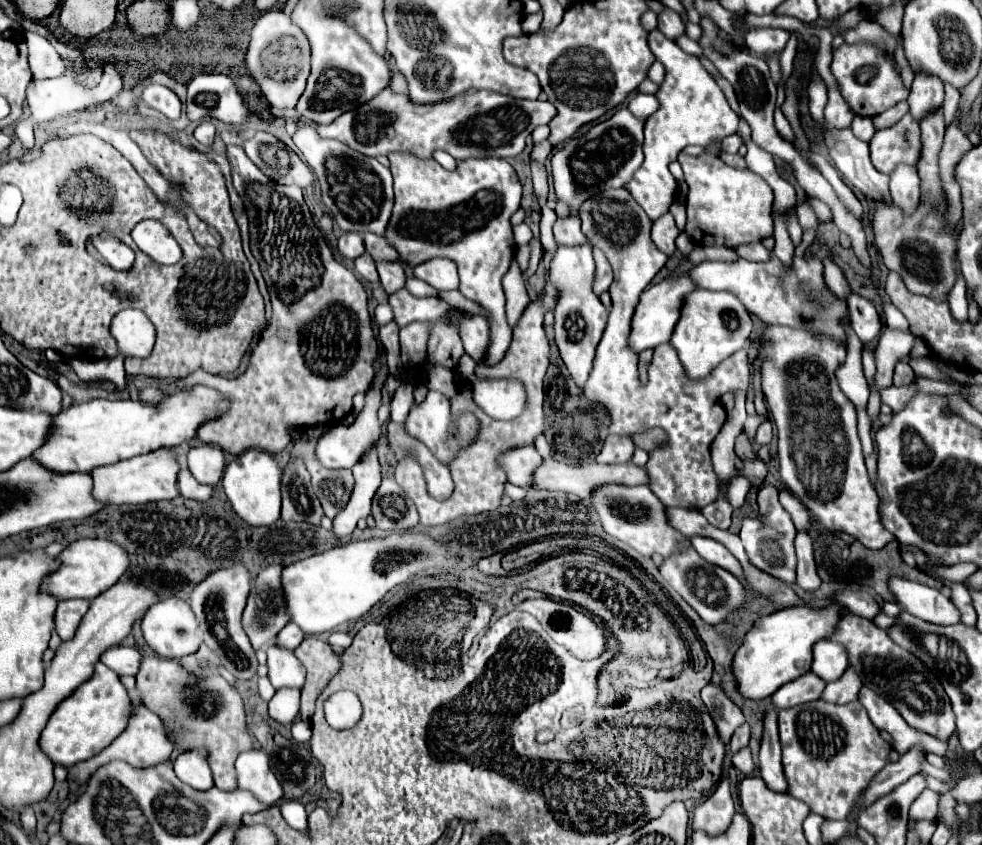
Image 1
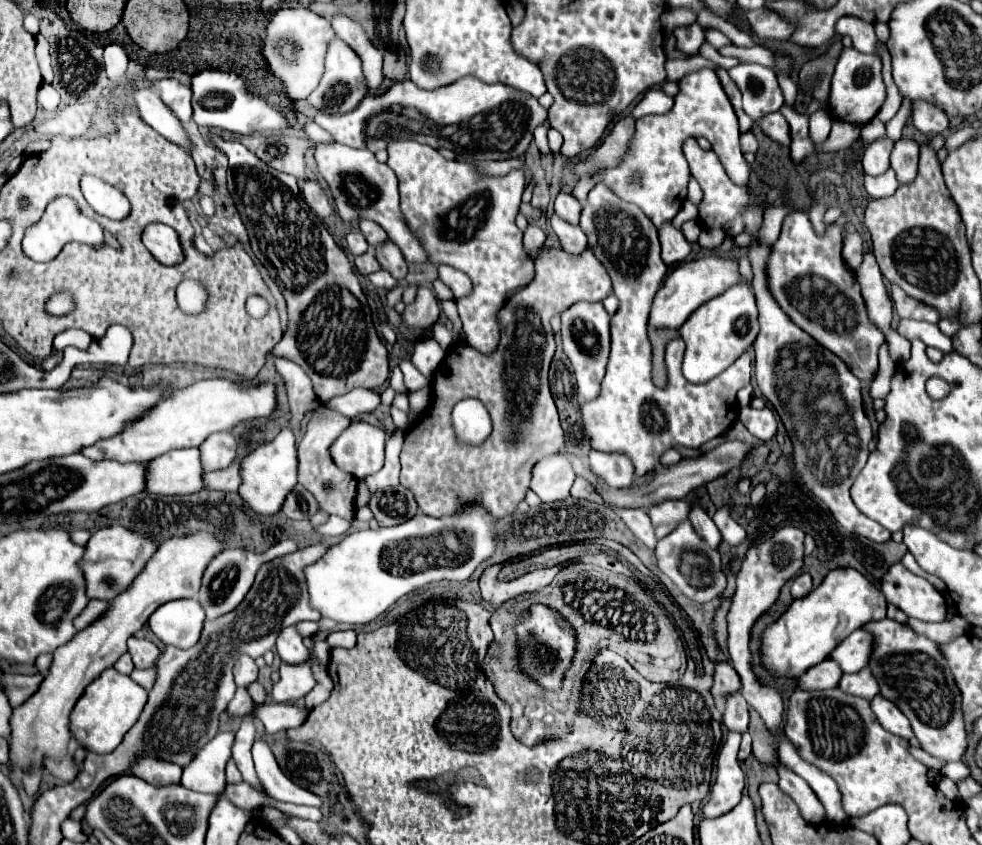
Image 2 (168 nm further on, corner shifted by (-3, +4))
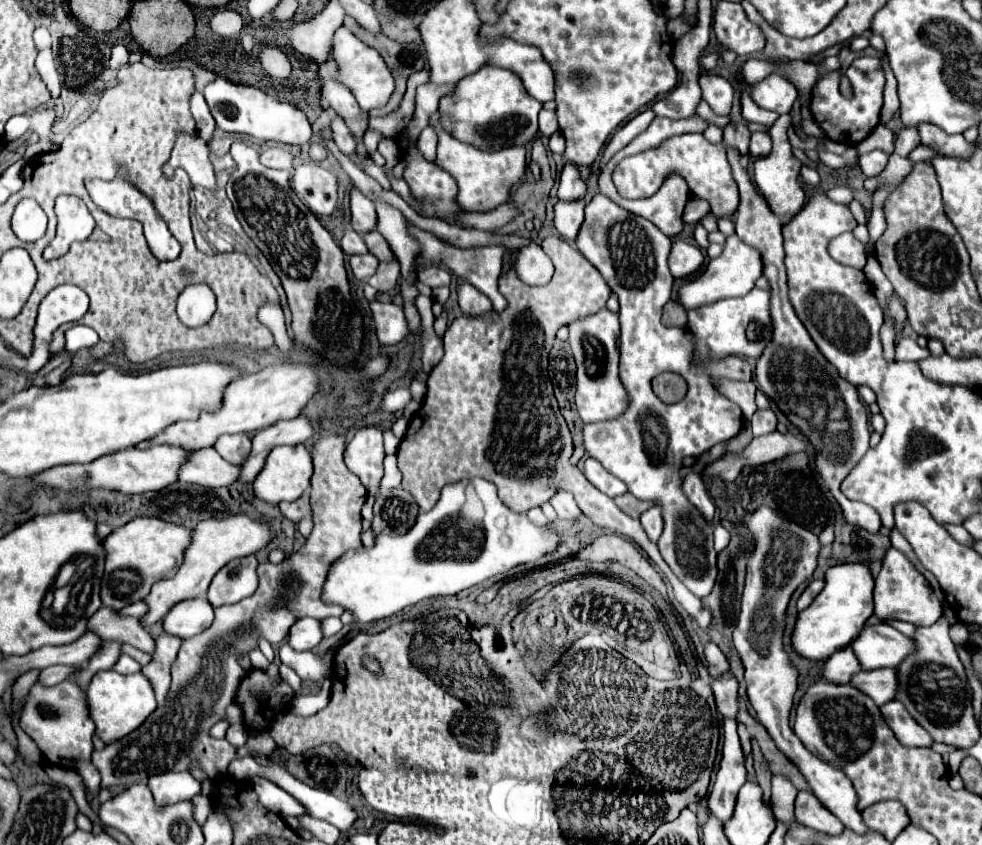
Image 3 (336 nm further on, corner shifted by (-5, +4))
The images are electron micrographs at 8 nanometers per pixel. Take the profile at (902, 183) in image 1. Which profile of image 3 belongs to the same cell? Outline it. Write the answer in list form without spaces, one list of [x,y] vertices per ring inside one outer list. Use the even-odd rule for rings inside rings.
[[[905,127],[899,135],[897,135],[897,141],[895,141],[895,153],[901,155],[901,157],[907,157],[915,145],[919,145],[921,139],[919,139],[919,133],[915,127]]]

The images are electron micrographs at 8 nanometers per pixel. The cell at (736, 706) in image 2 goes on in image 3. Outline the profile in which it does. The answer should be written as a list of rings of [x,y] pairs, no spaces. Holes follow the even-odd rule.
[[[733,673],[721,675],[719,679],[713,679],[713,693],[715,693],[715,703],[717,709],[723,717],[729,719],[737,719],[737,711],[739,711],[739,683],[733,677]]]

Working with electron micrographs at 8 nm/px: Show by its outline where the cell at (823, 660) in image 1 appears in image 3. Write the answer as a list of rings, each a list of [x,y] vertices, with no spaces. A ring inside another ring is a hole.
[[[877,623],[877,625],[869,625],[861,631],[861,635],[849,645],[855,653],[855,657],[859,659],[863,669],[881,669],[881,665],[885,667],[897,667],[901,659],[905,659],[911,651],[913,651],[913,641],[905,635],[901,635],[897,629],[893,629],[891,625],[885,623]]]

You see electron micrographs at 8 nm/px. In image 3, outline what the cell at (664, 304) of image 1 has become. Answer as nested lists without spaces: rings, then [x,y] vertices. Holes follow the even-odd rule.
[[[736,235],[736,243],[726,243],[723,253],[719,257],[711,259],[699,277],[683,279],[683,283],[677,289],[677,303],[685,311],[691,311],[695,307],[709,305],[709,303],[715,303],[725,297],[741,297],[753,289],[753,285],[761,277],[761,273],[763,273],[763,267],[761,267],[759,251],[755,251],[753,247],[747,247]]]

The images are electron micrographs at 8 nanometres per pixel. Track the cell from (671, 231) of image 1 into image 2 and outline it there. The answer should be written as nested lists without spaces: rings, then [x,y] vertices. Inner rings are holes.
[[[667,223],[659,231],[659,241],[661,241],[661,259],[665,261],[665,265],[677,265],[685,261],[685,257],[691,253],[689,241],[671,223]]]

